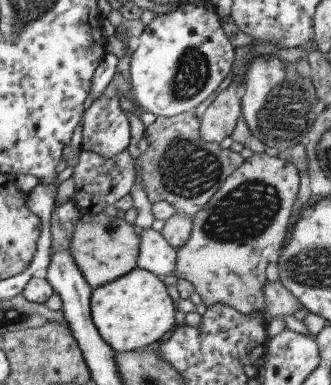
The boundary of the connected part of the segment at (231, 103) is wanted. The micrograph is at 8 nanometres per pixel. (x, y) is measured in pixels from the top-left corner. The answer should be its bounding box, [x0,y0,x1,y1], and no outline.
[199,82,242,144]

